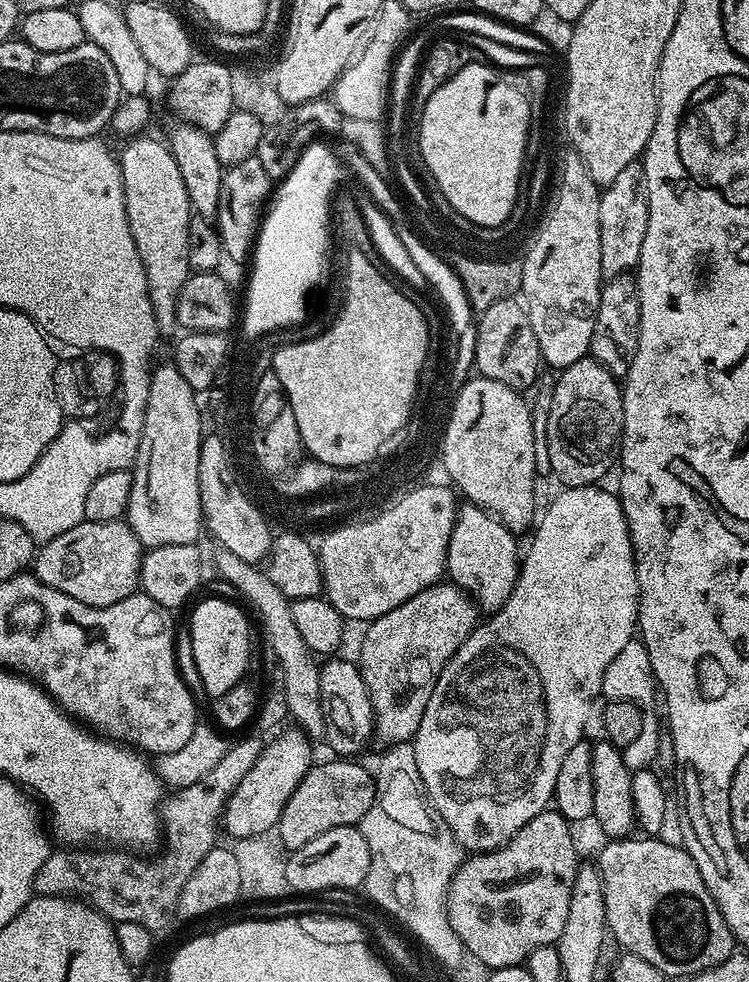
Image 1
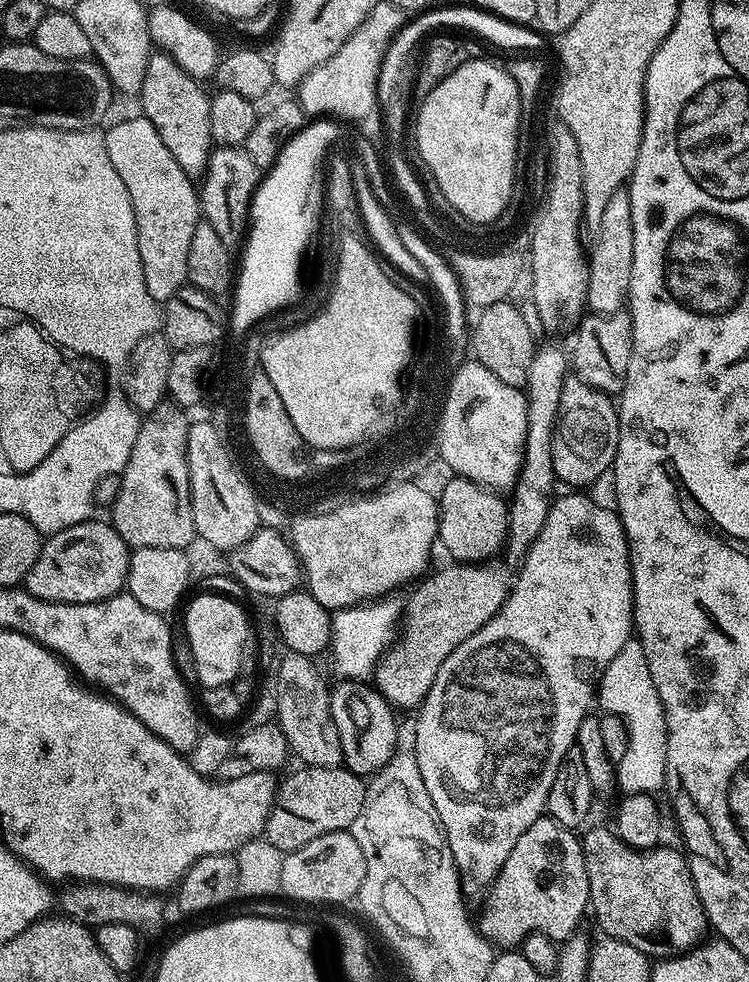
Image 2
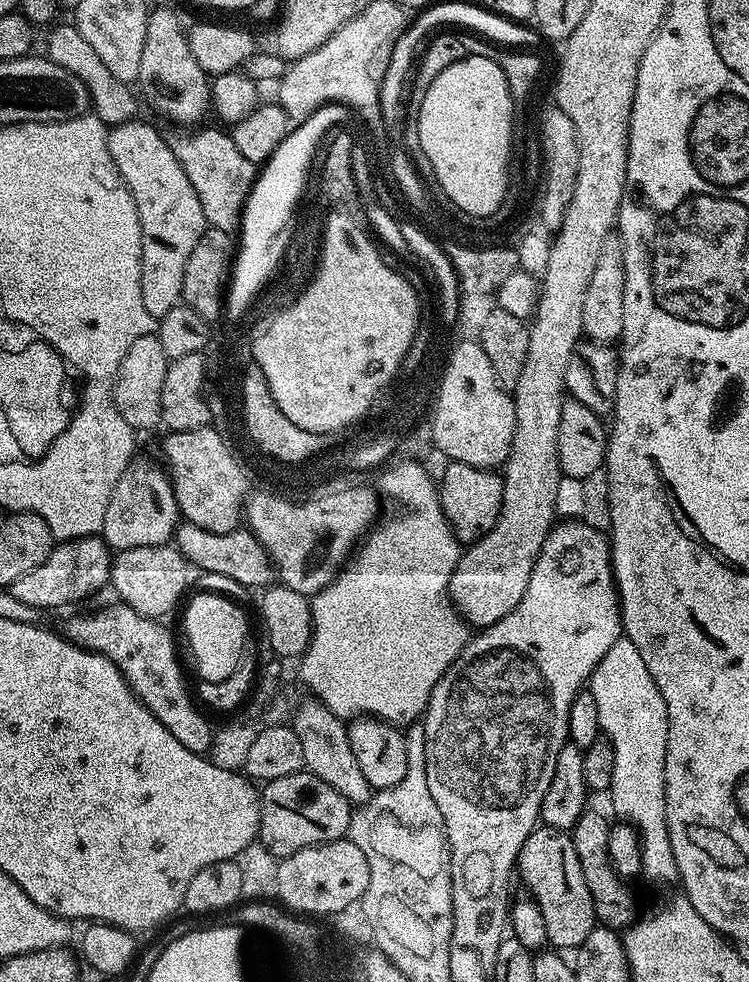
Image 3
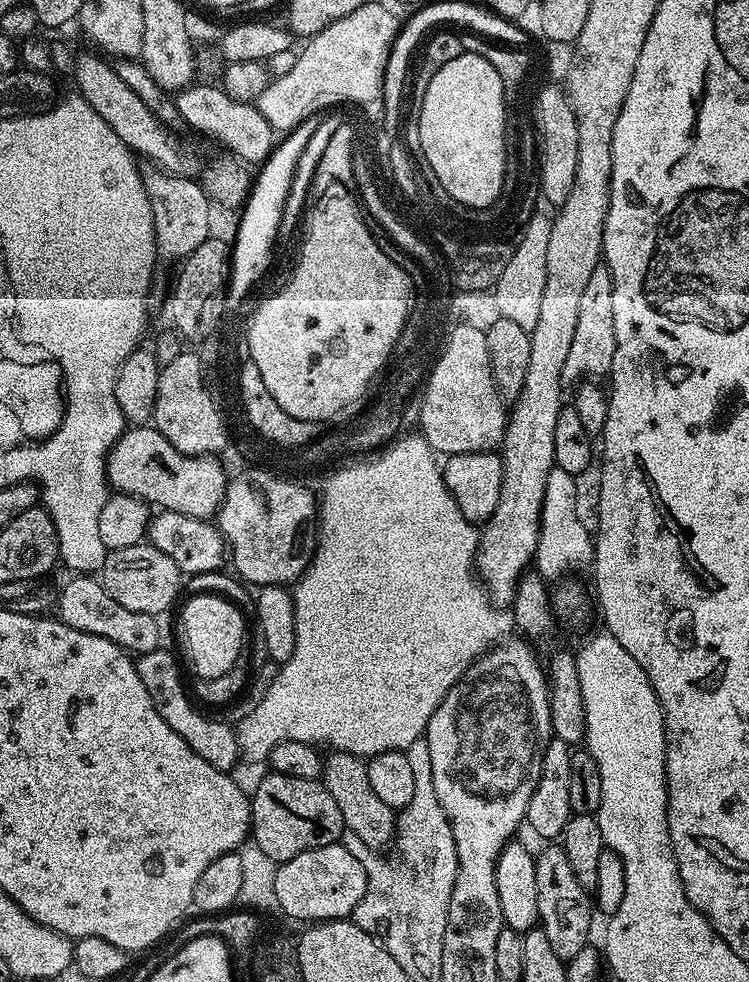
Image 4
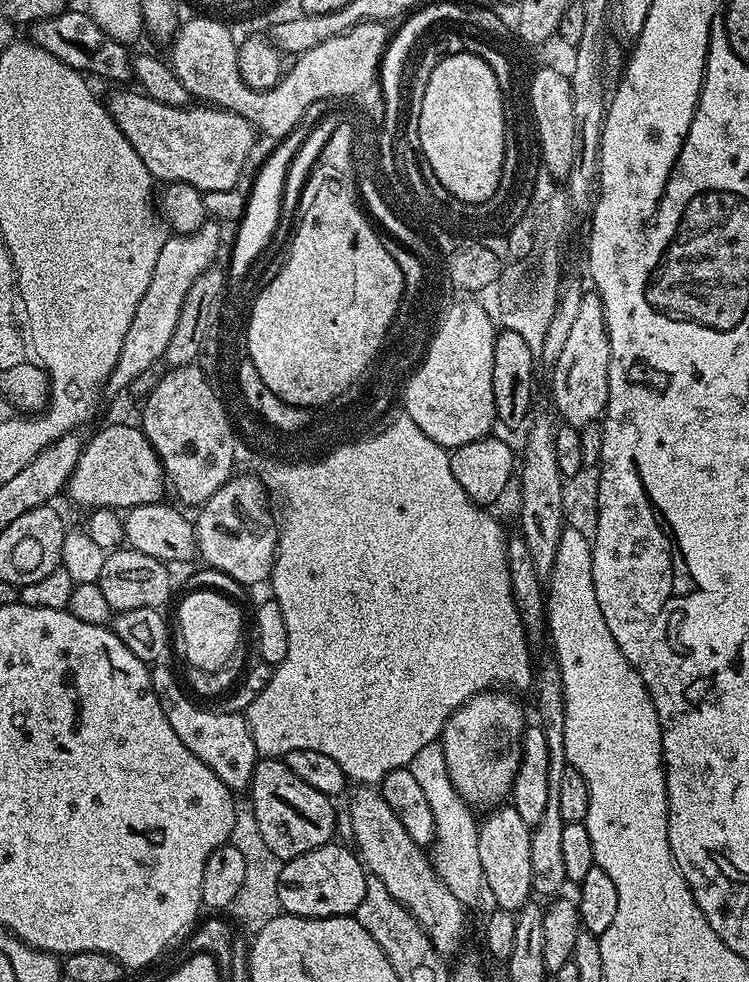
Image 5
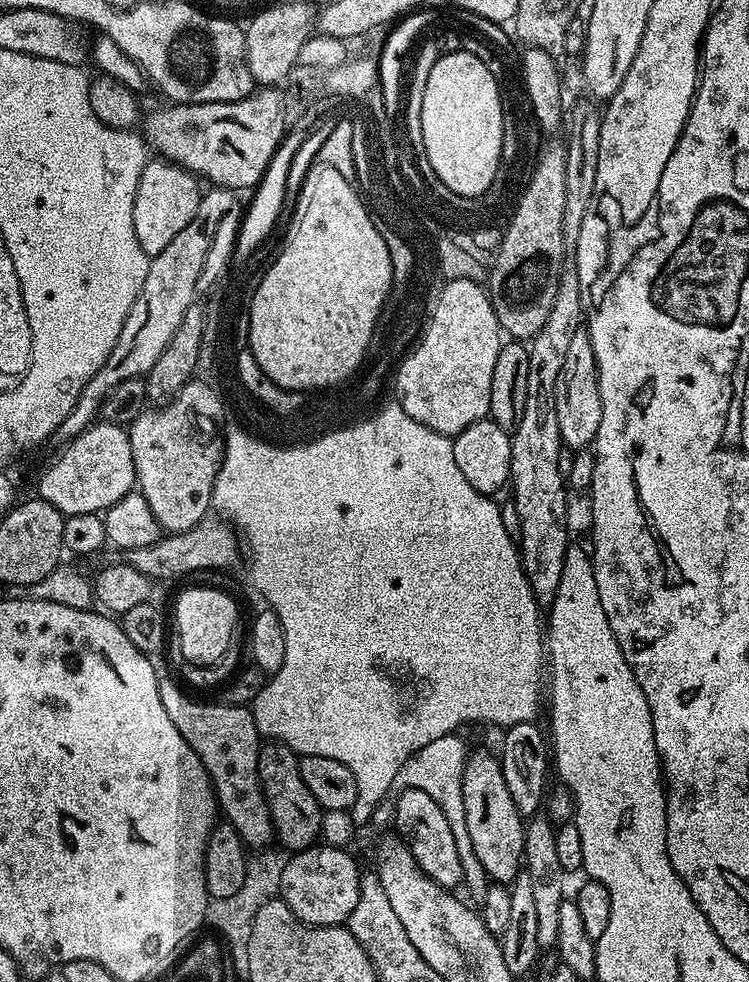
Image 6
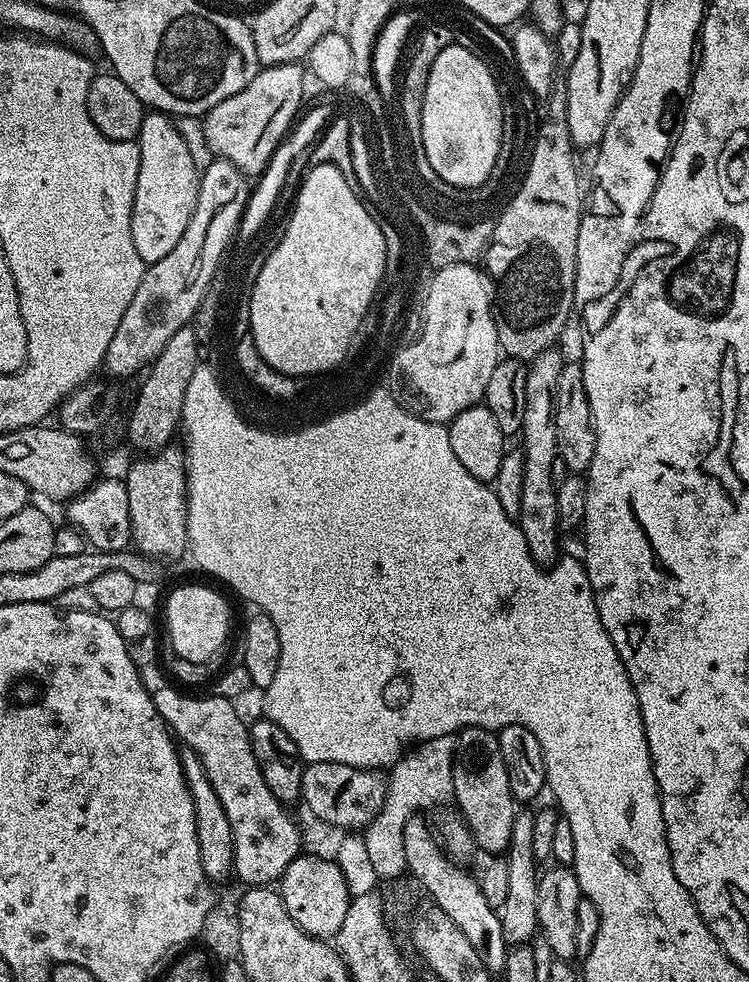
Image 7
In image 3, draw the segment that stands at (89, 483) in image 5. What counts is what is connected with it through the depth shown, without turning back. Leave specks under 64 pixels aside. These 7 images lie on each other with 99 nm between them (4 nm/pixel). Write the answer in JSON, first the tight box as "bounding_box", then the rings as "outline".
{"bounding_box":[163,426,250,534],"outline":[[[209,426],[186,432],[168,432],[165,437],[163,463],[172,482],[181,517],[187,523],[202,526],[202,530],[210,530],[214,534],[226,534],[241,527],[250,486],[241,479],[220,433]]]}

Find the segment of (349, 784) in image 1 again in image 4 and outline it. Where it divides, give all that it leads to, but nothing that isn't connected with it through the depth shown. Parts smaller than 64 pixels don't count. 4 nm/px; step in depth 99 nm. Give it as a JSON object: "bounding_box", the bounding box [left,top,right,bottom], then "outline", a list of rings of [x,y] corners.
{"bounding_box":[250,771,345,865],"outline":[[[269,771],[267,775],[257,782],[256,793],[253,791],[250,796],[250,836],[267,857],[282,865],[306,850],[335,844],[345,835],[342,810],[338,810],[338,802],[330,798],[320,780],[290,778],[273,771]]]}

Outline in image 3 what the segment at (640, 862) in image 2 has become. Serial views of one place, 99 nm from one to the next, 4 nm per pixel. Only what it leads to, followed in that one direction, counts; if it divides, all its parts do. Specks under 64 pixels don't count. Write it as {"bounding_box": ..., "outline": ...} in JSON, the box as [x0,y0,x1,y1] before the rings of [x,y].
{"bounding_box":[570,809,636,930],"outline":[[[587,809],[579,816],[578,822],[570,830],[574,850],[578,854],[578,862],[582,866],[582,878],[586,878],[586,886],[590,890],[592,905],[596,911],[596,919],[605,928],[624,930],[633,923],[636,912],[636,900],[627,883],[620,879],[620,875],[612,869],[612,863],[606,850],[606,838],[610,827],[600,813]]]}

